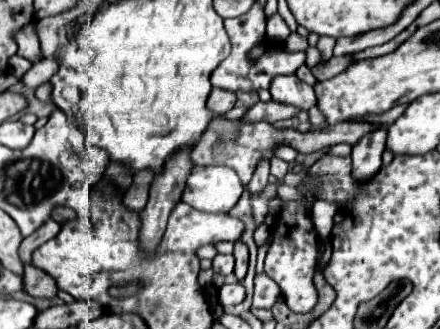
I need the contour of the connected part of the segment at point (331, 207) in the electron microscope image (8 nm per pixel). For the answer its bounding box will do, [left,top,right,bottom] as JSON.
[312,201,338,237]

